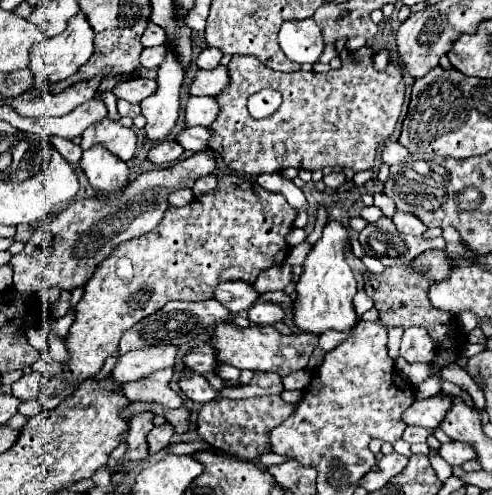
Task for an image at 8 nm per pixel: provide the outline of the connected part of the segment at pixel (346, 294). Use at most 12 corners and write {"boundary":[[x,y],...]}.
{"boundary":[[327,222],[297,282],[293,324],[349,332],[357,280],[347,230]]}

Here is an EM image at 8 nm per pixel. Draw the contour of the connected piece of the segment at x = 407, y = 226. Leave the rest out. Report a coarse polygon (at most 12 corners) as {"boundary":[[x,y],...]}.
{"boundary":[[395,212],[401,234],[421,236],[427,230],[417,216]]}

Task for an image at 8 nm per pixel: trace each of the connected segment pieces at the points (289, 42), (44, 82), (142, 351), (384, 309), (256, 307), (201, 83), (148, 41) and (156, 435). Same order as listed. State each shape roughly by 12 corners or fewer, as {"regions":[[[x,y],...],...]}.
{"regions":[[[313,18],[285,22],[279,46],[297,64],[315,64],[325,48]],[[79,12],[33,48],[29,90],[41,94],[93,54],[93,28]],[[139,348],[119,356],[111,378],[117,384],[141,380],[175,366],[179,348]],[[389,266],[363,274],[385,326],[425,328],[437,352],[467,342],[455,316],[433,308],[429,280]],[[257,302],[249,320],[259,326],[275,324],[283,318],[279,304]],[[227,68],[199,70],[191,96],[217,96],[229,82]],[[153,22],[147,24],[141,44],[145,48],[161,46],[165,30]],[[161,424],[147,434],[149,454],[169,444],[173,426]]]}

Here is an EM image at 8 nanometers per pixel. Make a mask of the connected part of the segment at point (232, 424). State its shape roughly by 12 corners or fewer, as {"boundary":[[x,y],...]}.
{"boundary":[[279,396],[211,400],[199,436],[255,460],[293,414]]}

